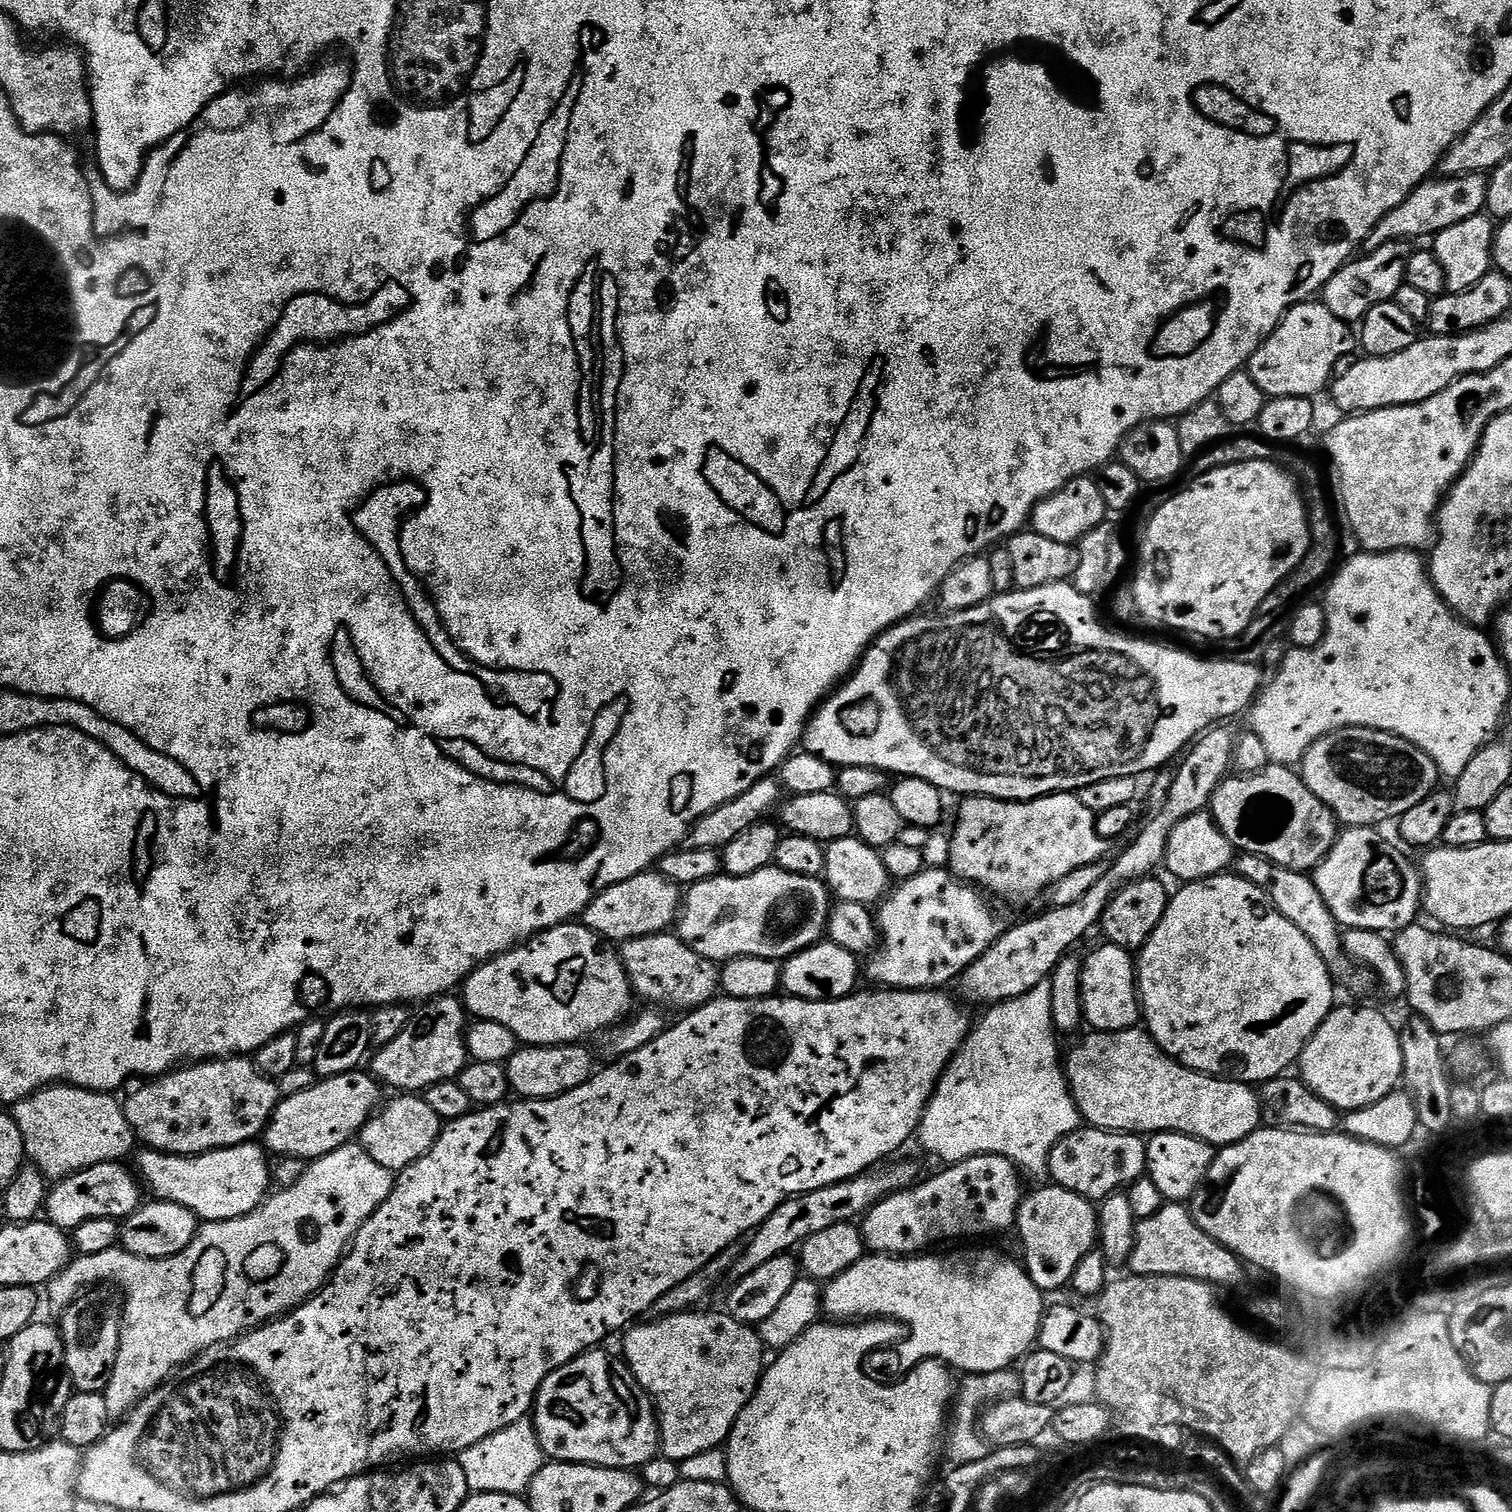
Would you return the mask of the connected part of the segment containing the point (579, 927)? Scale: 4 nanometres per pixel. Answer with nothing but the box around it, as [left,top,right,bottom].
[462,922,633,1046]

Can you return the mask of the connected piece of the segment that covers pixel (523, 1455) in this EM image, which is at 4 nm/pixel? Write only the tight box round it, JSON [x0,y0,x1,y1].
[458,1418,546,1496]

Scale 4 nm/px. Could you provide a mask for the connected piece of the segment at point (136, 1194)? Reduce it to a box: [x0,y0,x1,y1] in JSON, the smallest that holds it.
[46,1160,142,1230]

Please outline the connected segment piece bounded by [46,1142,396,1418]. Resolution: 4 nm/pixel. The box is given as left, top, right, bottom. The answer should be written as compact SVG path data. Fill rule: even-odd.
M349 1142L342 1145L338 1150L311 1161L305 1167L302 1178L298 1178L298 1182L294 1182L294 1186L273 1191L264 1203L250 1214L233 1220L214 1220L201 1223L197 1227L196 1237L190 1242L190 1246L186 1246L186 1250L182 1250L170 1258L147 1260L123 1250L113 1250L95 1256L85 1256L82 1260L84 1264L76 1268L74 1266L72 1269L61 1273L55 1280L49 1280L46 1291L48 1291L48 1300L52 1304L58 1303L60 1296L75 1297L81 1290L87 1289L97 1282L112 1282L108 1280L116 1280L117 1285L115 1284L115 1287L123 1292L124 1319L120 1325L120 1345L117 1348L117 1360L114 1362L108 1377L107 1388L102 1392L102 1395L106 1398L106 1410L109 1417L123 1418L127 1416L141 1400L148 1397L150 1392L160 1387L173 1373L183 1368L185 1364L189 1364L208 1348L213 1348L215 1344L227 1344L235 1340L237 1336L243 1336L245 1332L251 1332L253 1328L259 1328L260 1325L267 1324L268 1321L277 1319L291 1312L292 1309L300 1307L305 1300L311 1300L327 1284L332 1271L344 1259L352 1239L356 1237L360 1227L375 1214L378 1206L382 1206L382 1202L386 1202L386 1198L390 1198L390 1190L395 1184L396 1176L390 1170L386 1170L386 1166L378 1166L378 1162L374 1162L374 1158L370 1158L370 1154L366 1154L366 1150L360 1147L359 1143Z

